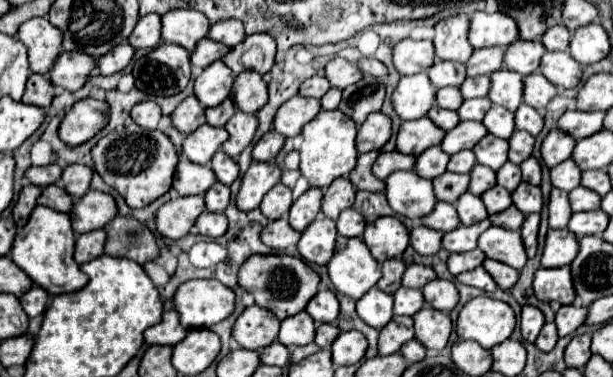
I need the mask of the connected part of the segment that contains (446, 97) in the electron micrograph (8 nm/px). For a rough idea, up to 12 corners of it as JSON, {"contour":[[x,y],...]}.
{"contour":[[458,87],[436,91],[438,107],[456,111],[462,103]]}

